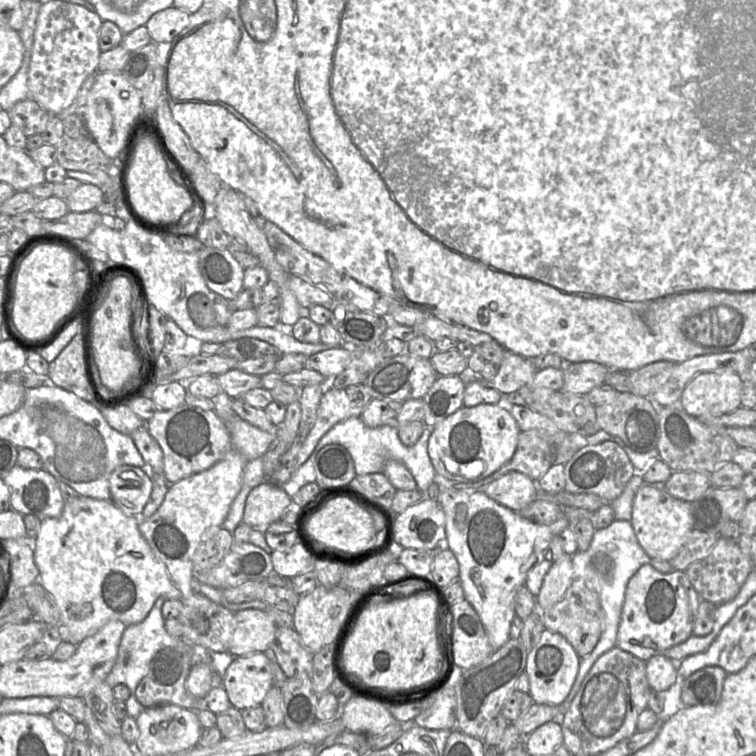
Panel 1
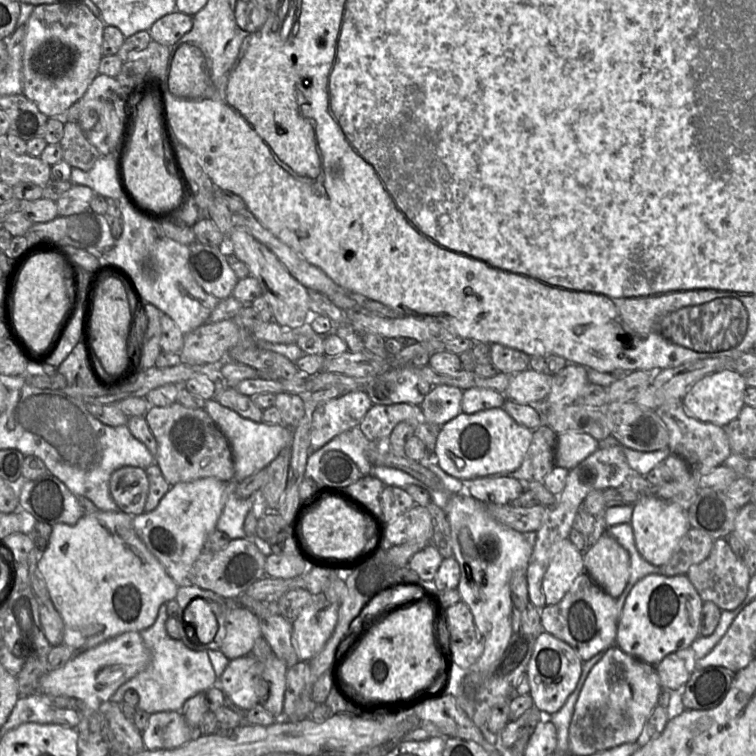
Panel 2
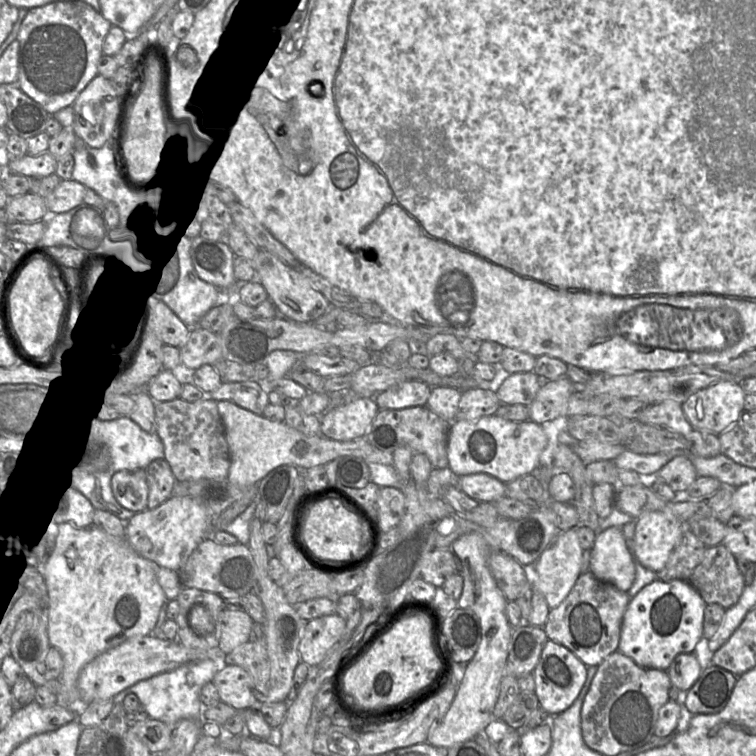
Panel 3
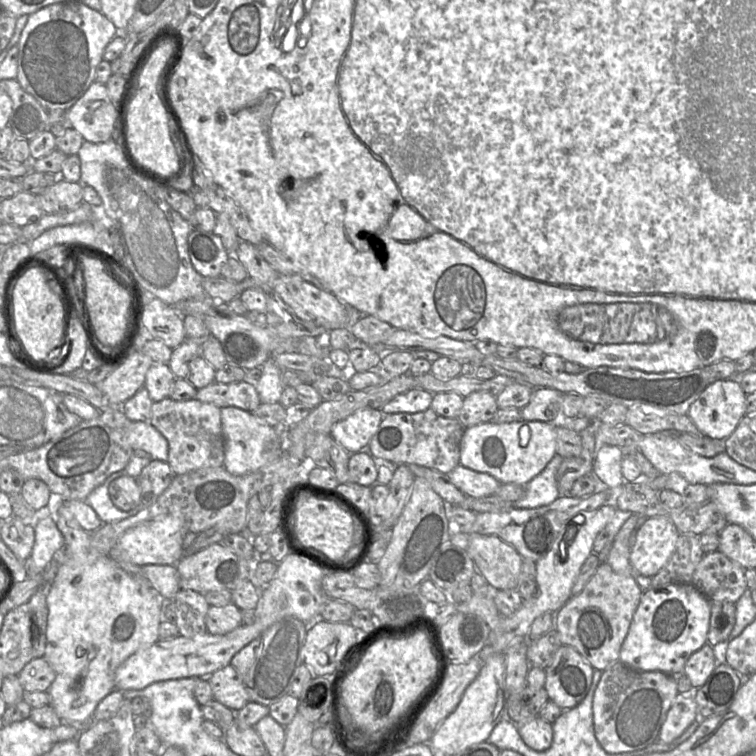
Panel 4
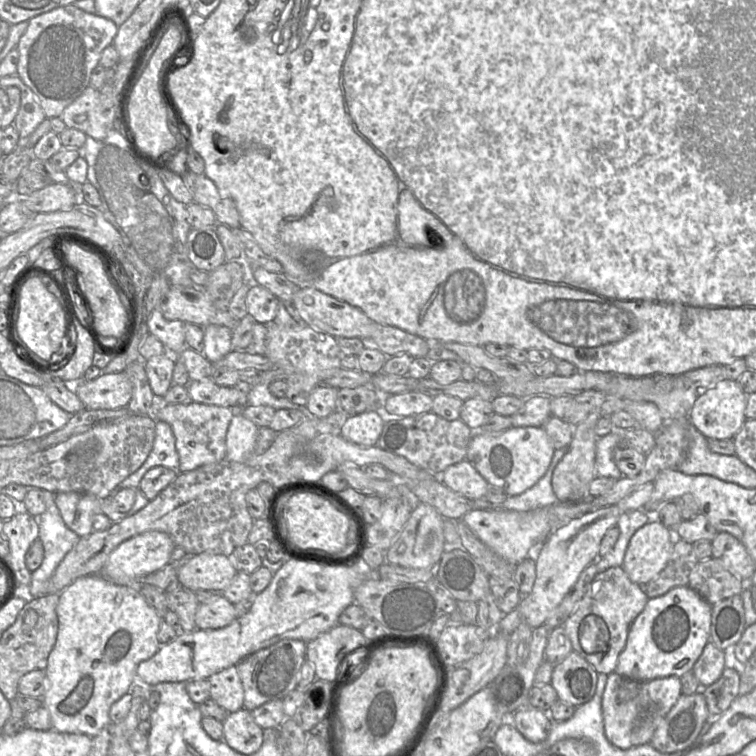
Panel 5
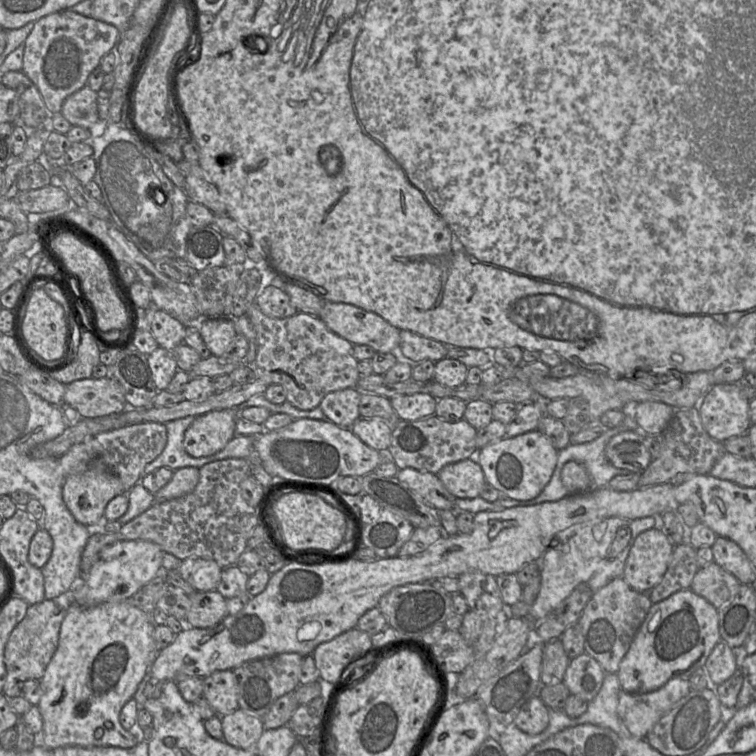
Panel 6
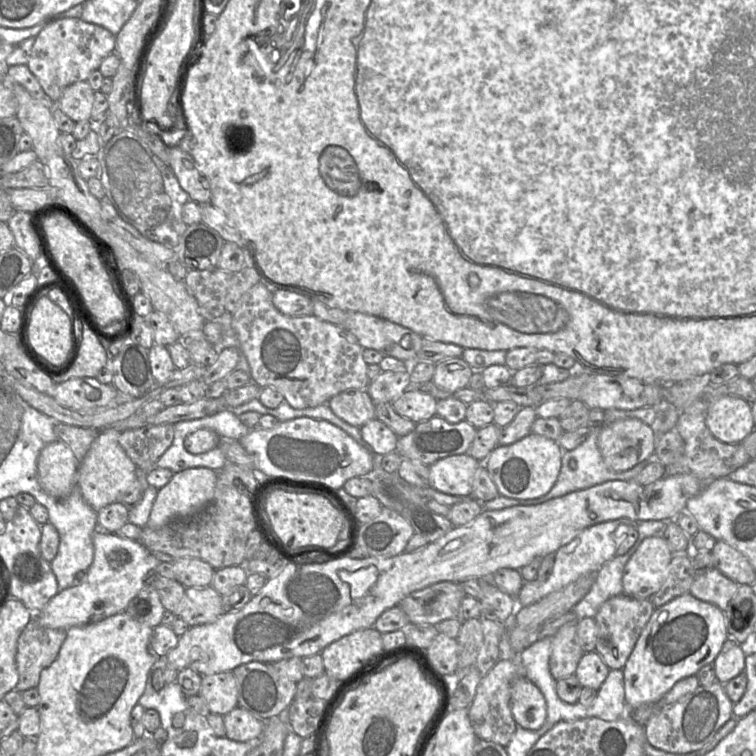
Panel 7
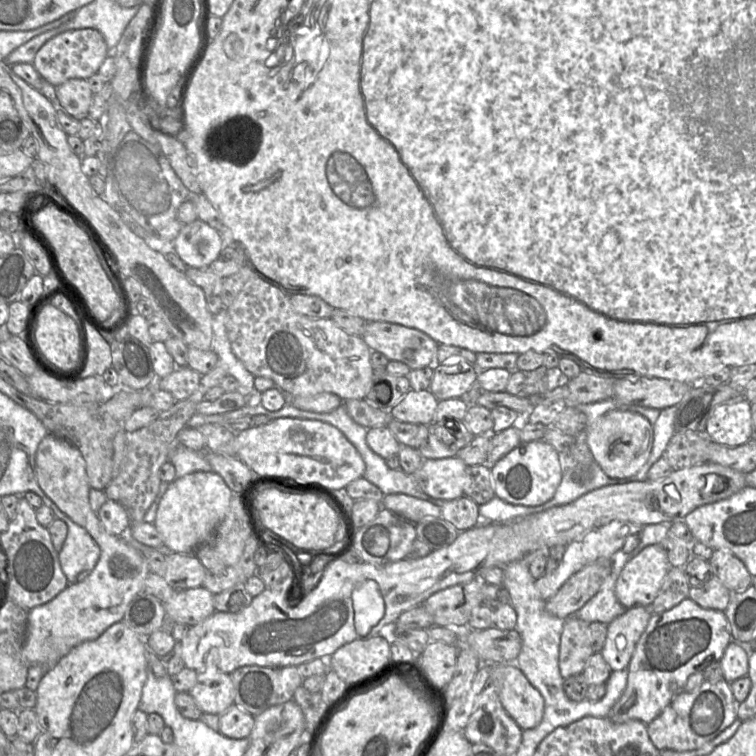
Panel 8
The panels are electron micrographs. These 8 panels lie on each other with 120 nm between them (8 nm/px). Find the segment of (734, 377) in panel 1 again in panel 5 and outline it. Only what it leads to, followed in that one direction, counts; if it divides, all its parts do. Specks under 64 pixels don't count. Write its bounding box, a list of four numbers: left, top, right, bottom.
[688,378,747,439]

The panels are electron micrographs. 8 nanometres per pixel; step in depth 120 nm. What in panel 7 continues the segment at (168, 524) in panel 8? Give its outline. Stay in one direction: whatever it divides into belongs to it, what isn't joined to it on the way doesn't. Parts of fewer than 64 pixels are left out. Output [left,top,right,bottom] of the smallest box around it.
[147,467,217,529]

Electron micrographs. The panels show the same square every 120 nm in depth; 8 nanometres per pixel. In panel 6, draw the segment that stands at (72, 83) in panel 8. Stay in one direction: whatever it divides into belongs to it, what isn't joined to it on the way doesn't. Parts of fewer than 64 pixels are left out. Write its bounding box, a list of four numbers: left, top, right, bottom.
[60,85,102,131]

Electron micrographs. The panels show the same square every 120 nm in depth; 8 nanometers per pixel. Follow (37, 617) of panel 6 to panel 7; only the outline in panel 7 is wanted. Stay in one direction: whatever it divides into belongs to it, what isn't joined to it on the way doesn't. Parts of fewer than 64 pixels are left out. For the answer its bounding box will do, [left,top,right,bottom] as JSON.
[15,615,67,690]

